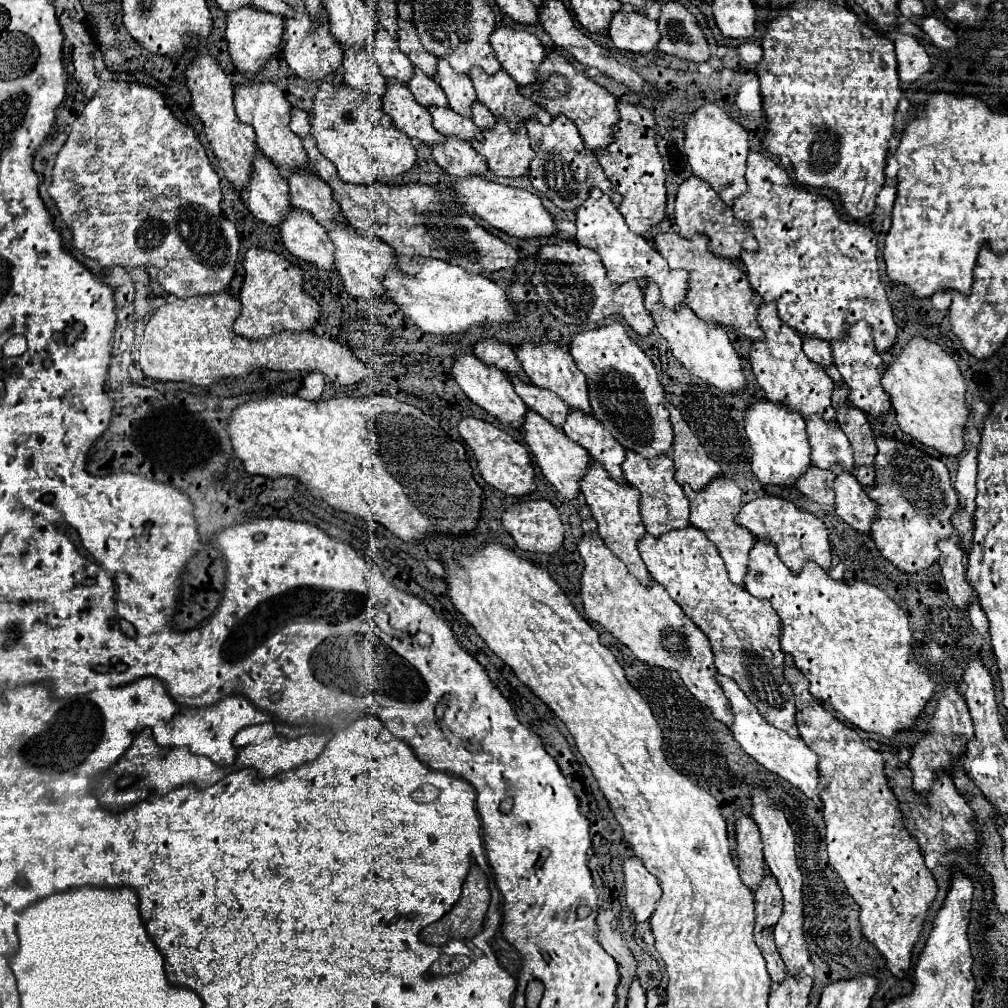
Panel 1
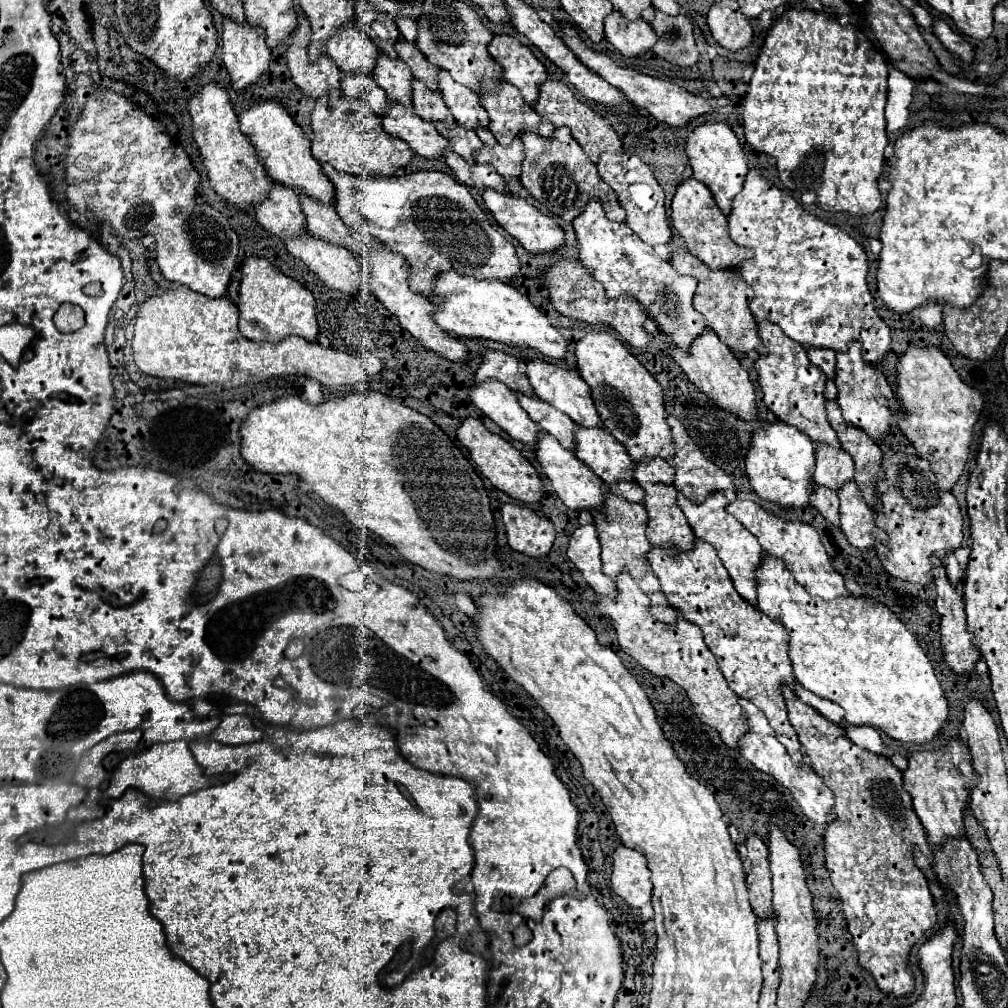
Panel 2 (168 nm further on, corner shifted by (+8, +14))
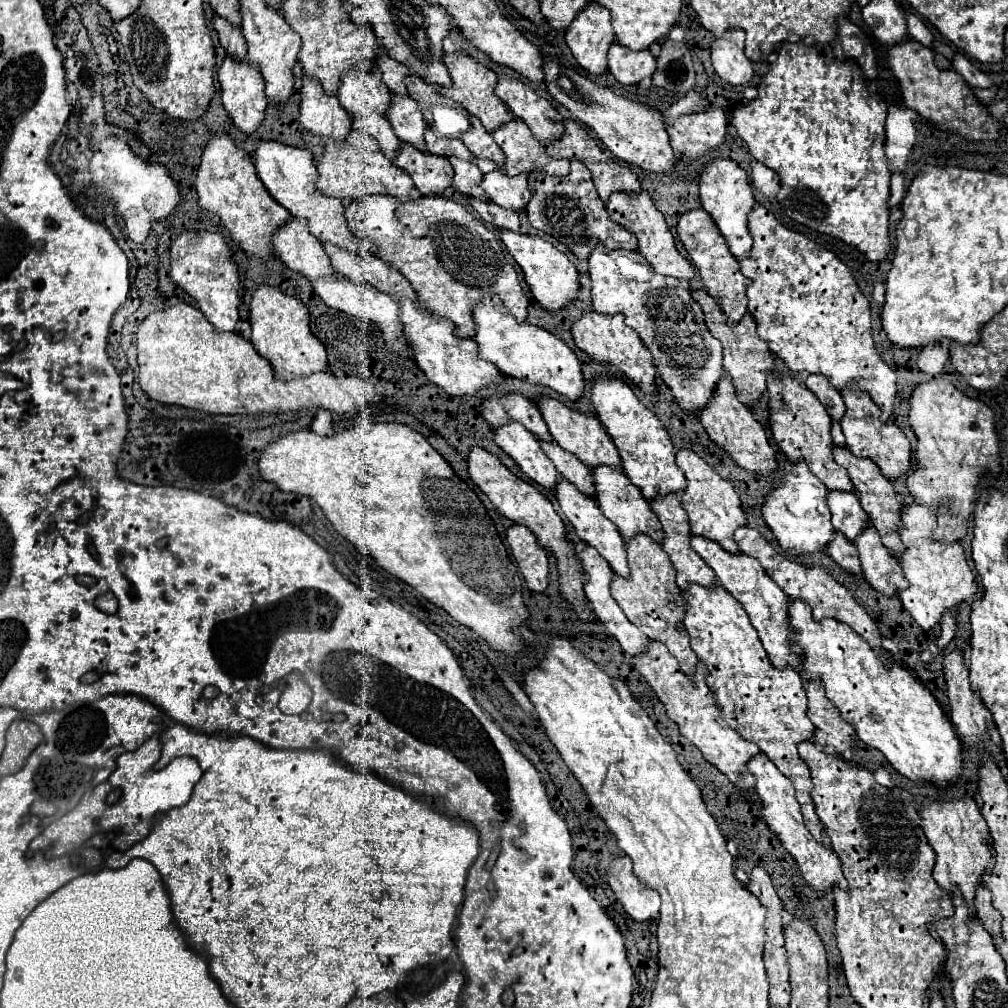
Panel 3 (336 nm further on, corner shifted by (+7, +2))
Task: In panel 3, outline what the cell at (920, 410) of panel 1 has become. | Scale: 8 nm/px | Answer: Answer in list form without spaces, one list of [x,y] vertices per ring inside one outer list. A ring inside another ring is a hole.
[[[943,377],[931,379],[927,383],[919,383],[911,391],[909,399],[909,423],[917,435],[917,465],[913,475],[907,477],[907,487],[913,499],[925,507],[931,507],[937,513],[937,531],[935,537],[941,541],[959,541],[967,533],[967,521],[973,513],[975,503],[975,485],[983,471],[995,473],[999,471],[999,455],[997,455],[997,435],[993,411],[979,399],[965,397],[951,381]]]

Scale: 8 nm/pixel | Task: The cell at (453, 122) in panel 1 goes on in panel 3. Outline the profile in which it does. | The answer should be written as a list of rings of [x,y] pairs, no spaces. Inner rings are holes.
[[[449,157],[449,163],[453,165],[453,171],[455,171],[453,187],[457,191],[461,191],[463,195],[473,195],[477,199],[489,199],[485,195],[485,191],[481,191],[481,187],[479,187],[483,173],[475,161],[463,161],[457,157]]]

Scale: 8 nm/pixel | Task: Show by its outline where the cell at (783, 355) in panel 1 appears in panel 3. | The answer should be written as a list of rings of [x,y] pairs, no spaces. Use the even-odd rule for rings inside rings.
[[[769,373],[767,375],[767,391],[769,391],[769,425],[771,433],[781,447],[781,451],[791,459],[797,461],[805,457],[809,469],[829,487],[829,489],[843,489],[851,491],[853,483],[849,481],[849,473],[845,467],[837,465],[833,459],[833,441],[831,441],[831,417],[827,409],[819,403],[817,395],[807,389],[801,381],[797,381],[793,375],[779,375]]]

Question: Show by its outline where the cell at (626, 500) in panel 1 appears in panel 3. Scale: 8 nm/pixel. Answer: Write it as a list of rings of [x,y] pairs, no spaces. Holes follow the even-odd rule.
[[[639,533],[625,541],[627,561],[629,561],[629,577],[617,577],[613,573],[611,581],[611,595],[617,599],[619,607],[627,615],[627,619],[637,625],[649,639],[665,643],[669,653],[677,657],[683,671],[693,675],[697,655],[689,647],[689,637],[685,633],[683,617],[685,617],[685,605],[679,595],[679,587],[675,583],[673,565],[669,565],[669,557],[665,557],[665,551],[657,541],[653,541],[649,535]]]

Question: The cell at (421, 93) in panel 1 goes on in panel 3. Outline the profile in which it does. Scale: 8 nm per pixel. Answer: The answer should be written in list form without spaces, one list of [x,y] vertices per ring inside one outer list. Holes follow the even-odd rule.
[[[431,127],[425,129],[425,143],[427,143],[427,151],[435,153],[435,155],[445,155],[445,157],[455,155],[455,157],[469,159],[469,161],[475,159],[469,153],[469,149],[463,145],[461,139],[443,139],[443,137],[437,137]]]

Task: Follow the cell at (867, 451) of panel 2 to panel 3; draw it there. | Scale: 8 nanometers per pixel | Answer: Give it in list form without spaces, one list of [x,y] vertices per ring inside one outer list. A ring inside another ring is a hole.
[[[835,445],[833,455],[835,455],[835,461],[849,471],[849,477],[851,477],[851,481],[853,481],[853,485],[861,497],[861,505],[863,505],[865,513],[869,515],[871,523],[877,527],[877,531],[881,535],[885,535],[889,531],[897,531],[901,527],[901,501],[897,501],[897,493],[893,489],[893,483],[887,477],[883,477],[881,469],[877,465],[873,465],[871,459],[855,457],[847,447]]]

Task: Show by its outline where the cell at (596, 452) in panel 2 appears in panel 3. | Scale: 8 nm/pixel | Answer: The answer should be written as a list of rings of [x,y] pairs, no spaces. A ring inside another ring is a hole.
[[[597,465],[593,469],[593,485],[595,485],[595,499],[597,499],[599,507],[603,509],[605,517],[611,519],[619,527],[619,531],[625,539],[633,537],[637,533],[645,533],[645,535],[653,537],[657,543],[661,543],[663,529],[661,529],[661,523],[657,521],[657,515],[651,511],[651,505],[643,497],[641,489],[635,487],[621,469],[609,467],[609,465]]]

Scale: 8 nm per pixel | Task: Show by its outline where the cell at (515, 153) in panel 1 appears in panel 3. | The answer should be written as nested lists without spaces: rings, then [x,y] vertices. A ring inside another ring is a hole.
[[[501,169],[493,173],[485,173],[481,179],[481,189],[497,205],[503,205],[505,209],[513,209],[513,211],[525,209],[531,197],[531,191],[527,187],[527,173],[519,173],[517,177],[509,177]]]

